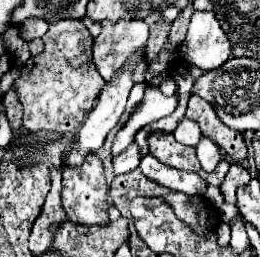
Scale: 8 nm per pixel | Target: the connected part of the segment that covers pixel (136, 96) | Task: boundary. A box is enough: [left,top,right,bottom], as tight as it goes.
[120,82,146,124]

